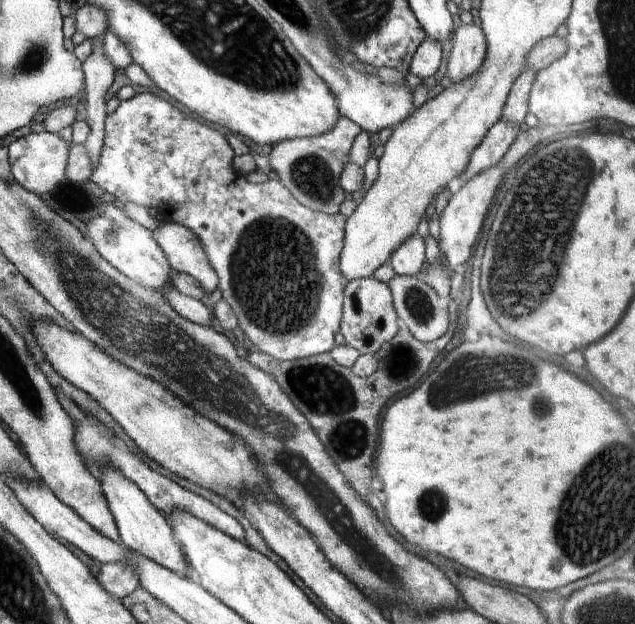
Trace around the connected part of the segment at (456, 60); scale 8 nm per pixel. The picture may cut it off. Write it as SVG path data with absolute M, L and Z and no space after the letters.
M459 22L459 27L454 30L454 38L452 38L452 50L448 60L448 68L446 70L448 78L453 84L458 84L466 78L470 78L472 74L478 72L478 68L482 68L486 58L486 36L482 28L476 26L473 22L470 24Z

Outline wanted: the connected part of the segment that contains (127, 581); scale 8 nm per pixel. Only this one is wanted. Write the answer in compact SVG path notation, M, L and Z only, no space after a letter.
M106 562L102 564L98 580L108 594L112 594L116 600L122 601L126 595L130 596L140 584L138 574L132 564L122 564L122 562Z

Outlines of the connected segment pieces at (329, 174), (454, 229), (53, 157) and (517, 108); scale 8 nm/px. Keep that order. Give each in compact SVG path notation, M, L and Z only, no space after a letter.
M341 116L338 124L322 136L284 140L273 146L269 154L272 171L300 204L316 212L338 214L340 205L345 201L345 190L341 186L340 176L344 172L344 166L349 162L349 147L359 131L360 128L355 122Z
M498 162L482 172L478 172L474 178L470 178L468 182L463 183L458 192L451 195L446 208L439 216L440 235L438 238L439 248L442 249L444 258L438 266L429 265L425 270L424 282L430 285L430 288L434 290L440 297L449 296L450 286L453 282L450 282L452 274L455 271L460 271L460 266L470 258L472 254L472 246L478 238L478 232L484 224L484 218L486 218L486 212L490 208L490 202L496 194L498 187L504 180L504 177L510 177L506 174L504 166Z
M40 132L23 136L9 145L9 162L13 180L22 184L30 192L42 196L45 192L56 189L66 176L69 150L71 144L66 144L58 134Z
M525 68L522 74L518 75L518 78L514 81L504 110L502 110L501 120L506 122L512 122L516 126L522 127L524 118L529 112L529 96L532 88L532 82L536 78L537 71L534 68Z

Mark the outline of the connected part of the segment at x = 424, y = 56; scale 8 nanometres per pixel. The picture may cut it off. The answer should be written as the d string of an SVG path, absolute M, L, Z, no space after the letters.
M425 38L418 46L412 62L408 66L408 73L418 77L420 80L430 79L436 74L442 60L442 44L436 40Z

